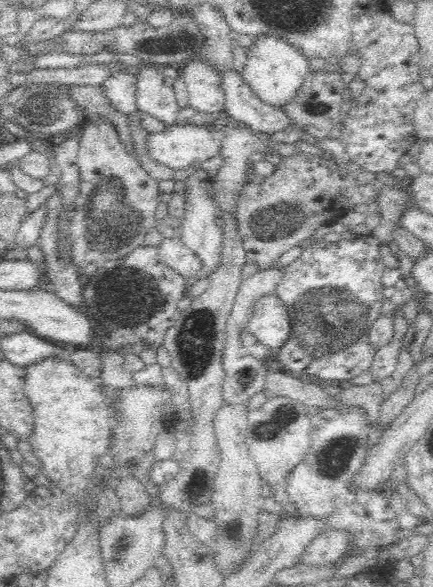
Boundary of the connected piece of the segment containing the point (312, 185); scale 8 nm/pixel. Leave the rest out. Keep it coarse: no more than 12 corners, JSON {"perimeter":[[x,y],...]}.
{"perimeter":[[281,156],[248,179],[236,219],[248,263],[292,247],[408,179]]}

